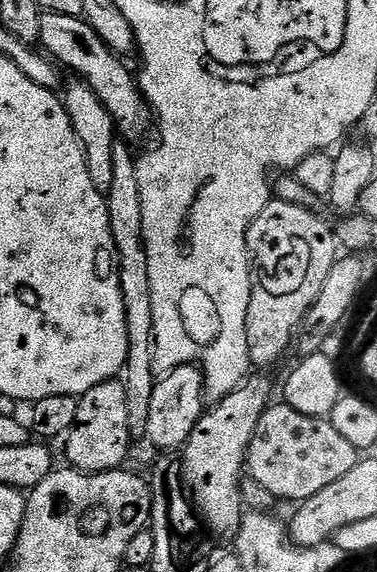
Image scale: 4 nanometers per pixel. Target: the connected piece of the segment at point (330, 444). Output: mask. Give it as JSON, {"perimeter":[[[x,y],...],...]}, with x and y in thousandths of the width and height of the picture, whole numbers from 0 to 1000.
{"perimeter":[[[719,706],[690,726],[668,774],[653,783],[658,832],[716,858],[740,876],[814,876],[838,858],[859,858],[870,844],[912,837],[955,802],[955,788],[881,747],[873,733],[796,726],[772,708]]]}

